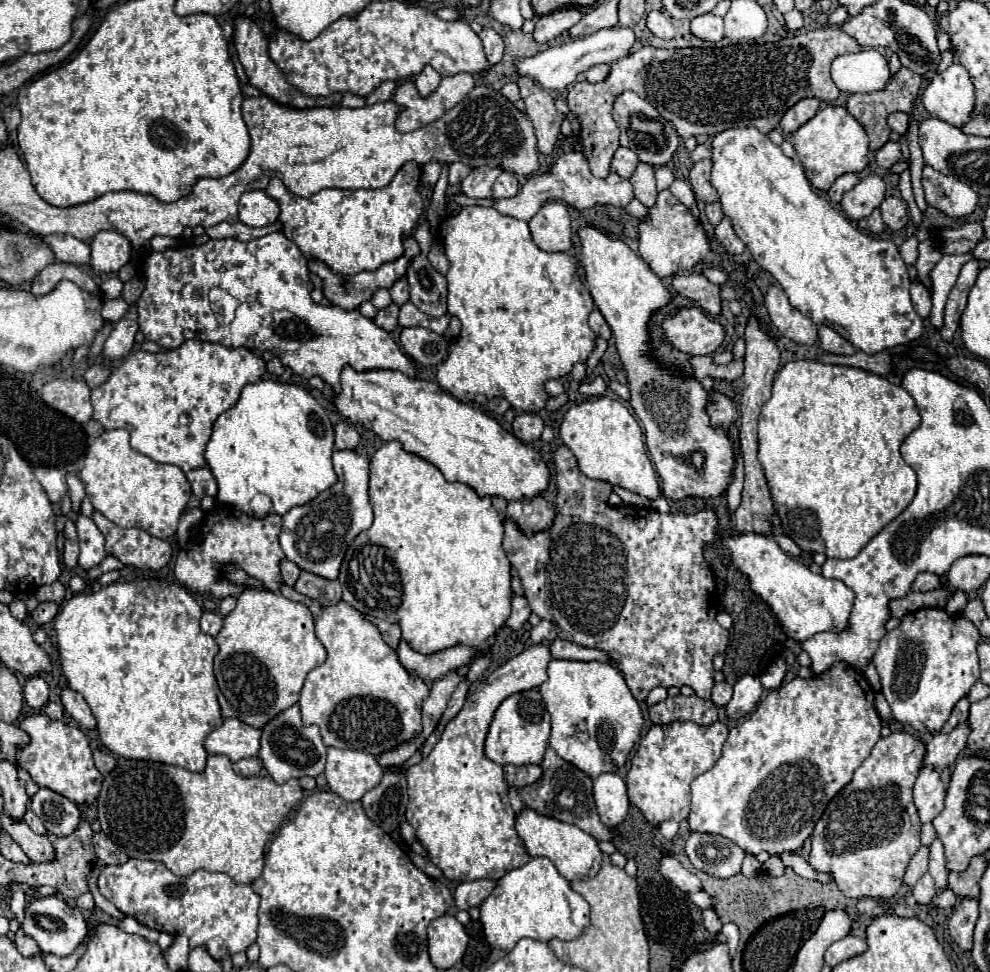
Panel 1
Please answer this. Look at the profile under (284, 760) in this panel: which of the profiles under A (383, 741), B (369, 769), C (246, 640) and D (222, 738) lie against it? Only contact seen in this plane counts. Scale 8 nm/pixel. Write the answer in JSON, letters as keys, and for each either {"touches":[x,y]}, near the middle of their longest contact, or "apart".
{"A":{"touches":[312,724]},"B":{"touches":[325,759]},"C":{"touches":[278,713]},"D":{"touches":[259,742]}}

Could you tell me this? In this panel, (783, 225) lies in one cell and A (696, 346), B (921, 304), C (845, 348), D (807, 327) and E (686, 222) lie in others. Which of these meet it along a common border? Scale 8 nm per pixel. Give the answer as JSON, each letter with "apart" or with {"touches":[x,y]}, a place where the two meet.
{"A":"apart","B":{"touches":[913,305]},"C":{"touches":[840,335]},"D":{"touches":[795,307]},"E":"apart"}

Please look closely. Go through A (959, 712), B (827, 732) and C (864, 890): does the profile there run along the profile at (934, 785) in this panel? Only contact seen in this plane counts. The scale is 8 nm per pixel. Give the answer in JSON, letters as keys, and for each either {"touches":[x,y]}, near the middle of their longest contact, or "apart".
{"A":"apart","B":"apart","C":{"touches":[913,797]}}

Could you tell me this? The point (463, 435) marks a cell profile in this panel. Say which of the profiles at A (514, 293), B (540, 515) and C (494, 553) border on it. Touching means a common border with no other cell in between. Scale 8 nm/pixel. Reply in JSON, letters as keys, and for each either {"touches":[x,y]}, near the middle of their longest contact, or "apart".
{"A":{"touches":[454,396]},"B":{"touches":[525,499]},"C":{"touches":[438,469]}}

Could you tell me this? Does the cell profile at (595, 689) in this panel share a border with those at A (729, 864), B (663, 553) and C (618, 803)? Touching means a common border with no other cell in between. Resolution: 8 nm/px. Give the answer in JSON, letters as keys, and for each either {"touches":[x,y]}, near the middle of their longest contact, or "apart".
{"A":"apart","B":{"touches":[626,682]},"C":{"touches":[605,773]}}

